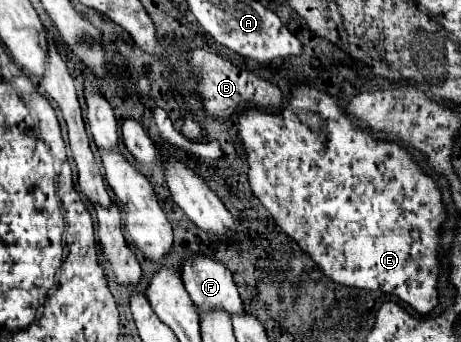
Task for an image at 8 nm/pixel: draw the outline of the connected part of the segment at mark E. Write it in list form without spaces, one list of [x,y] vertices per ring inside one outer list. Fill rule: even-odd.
[[[300,87],[280,113],[246,111],[240,115],[238,133],[248,155],[248,181],[254,195],[270,211],[280,229],[314,257],[320,271],[336,283],[382,289],[406,301],[420,315],[438,305],[438,229],[444,207],[438,185],[396,143],[386,143],[362,133],[330,95]]]

